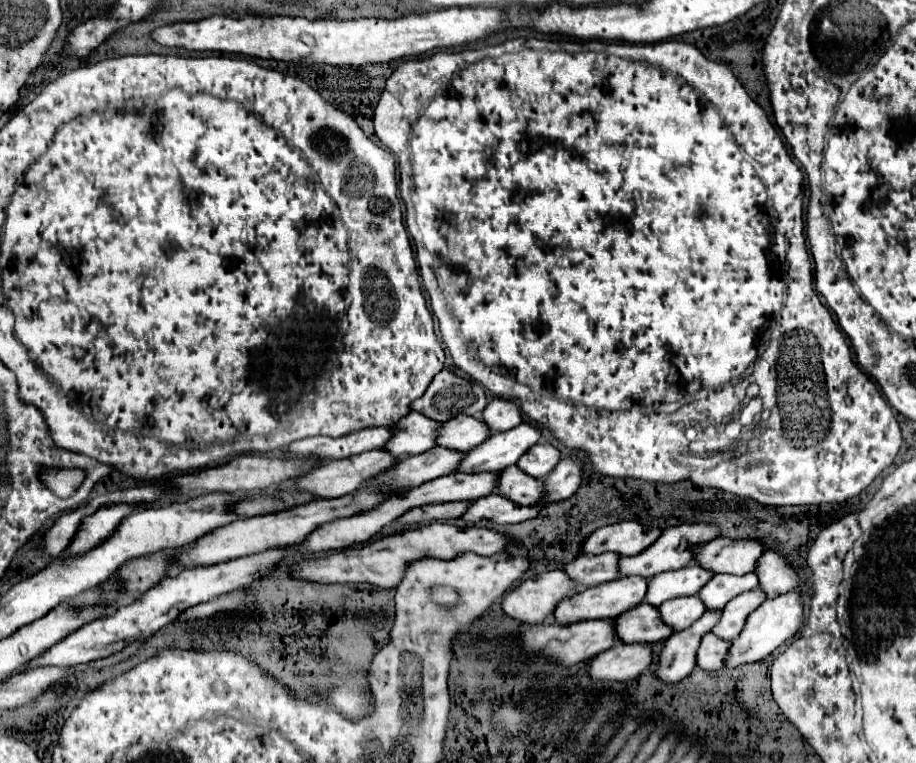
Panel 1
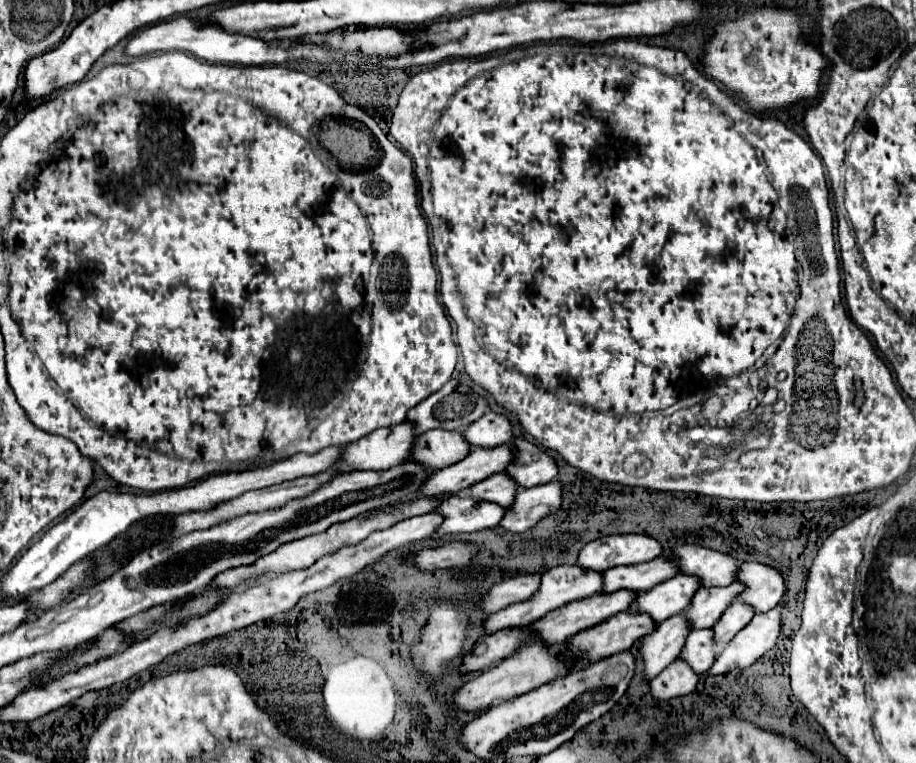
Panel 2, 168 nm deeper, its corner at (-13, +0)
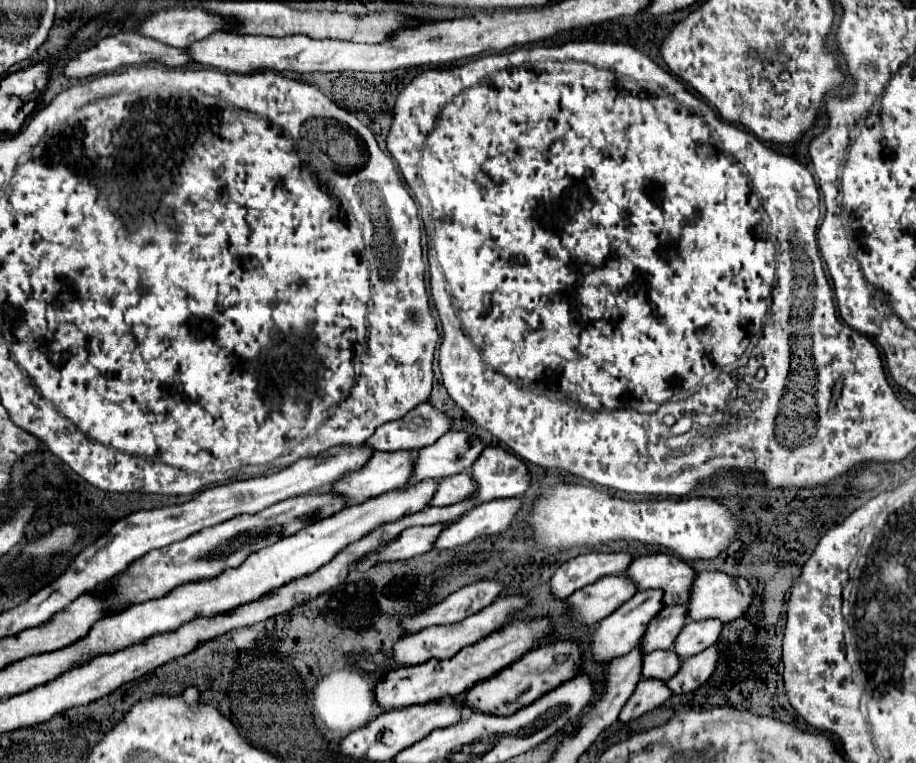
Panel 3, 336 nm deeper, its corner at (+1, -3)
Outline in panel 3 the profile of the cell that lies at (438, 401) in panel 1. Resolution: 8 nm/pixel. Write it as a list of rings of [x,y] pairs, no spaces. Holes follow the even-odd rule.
[[[421,403],[403,419],[389,421],[365,441],[373,451],[417,451],[433,445],[451,427],[451,419],[439,413],[431,403]]]

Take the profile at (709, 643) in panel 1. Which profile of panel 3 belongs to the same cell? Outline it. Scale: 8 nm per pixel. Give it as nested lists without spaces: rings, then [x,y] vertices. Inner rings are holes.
[[[653,651],[643,657],[641,675],[643,679],[663,679],[673,677],[681,667],[681,661],[675,651]]]

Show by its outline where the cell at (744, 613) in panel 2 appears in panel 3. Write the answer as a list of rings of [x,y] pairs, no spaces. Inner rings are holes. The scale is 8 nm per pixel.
[[[705,619],[705,621],[689,621],[683,625],[681,633],[675,639],[673,651],[679,653],[681,659],[693,657],[701,651],[705,651],[707,647],[711,647],[719,633],[721,633],[723,623],[717,619]]]

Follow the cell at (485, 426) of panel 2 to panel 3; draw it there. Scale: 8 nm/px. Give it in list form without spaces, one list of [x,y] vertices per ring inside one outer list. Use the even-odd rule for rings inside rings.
[[[449,431],[433,445],[419,451],[413,473],[405,487],[413,487],[425,479],[441,479],[467,471],[483,451],[483,443],[463,431]]]

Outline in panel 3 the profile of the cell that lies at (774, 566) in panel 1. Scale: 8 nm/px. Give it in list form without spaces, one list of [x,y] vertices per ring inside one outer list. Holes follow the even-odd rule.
[[[697,573],[695,581],[689,591],[689,601],[687,601],[687,617],[693,621],[703,621],[703,619],[719,619],[723,623],[733,621],[749,609],[749,603],[753,599],[753,591],[745,579],[731,577],[725,573]]]

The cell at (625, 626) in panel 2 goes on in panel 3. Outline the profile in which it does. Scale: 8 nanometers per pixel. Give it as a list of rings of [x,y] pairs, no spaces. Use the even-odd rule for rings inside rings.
[[[557,641],[553,645],[533,649],[525,653],[521,659],[517,659],[513,665],[509,665],[507,669],[501,669],[501,673],[471,687],[463,695],[465,705],[469,705],[469,709],[473,711],[487,713],[487,715],[503,715],[503,717],[513,715],[521,707],[533,703],[541,695],[555,689],[559,683],[575,677],[579,669],[579,661],[581,661],[581,651],[571,641]]]

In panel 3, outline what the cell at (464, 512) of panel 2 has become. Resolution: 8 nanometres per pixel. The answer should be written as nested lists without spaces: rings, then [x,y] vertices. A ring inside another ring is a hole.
[[[429,525],[429,527],[411,527],[405,529],[395,541],[391,541],[387,547],[377,549],[377,553],[371,553],[369,557],[365,557],[359,565],[357,571],[365,571],[371,569],[379,563],[385,561],[403,561],[403,559],[411,559],[415,555],[421,555],[429,549],[433,549],[433,543],[437,539],[437,535],[441,533],[443,525]]]

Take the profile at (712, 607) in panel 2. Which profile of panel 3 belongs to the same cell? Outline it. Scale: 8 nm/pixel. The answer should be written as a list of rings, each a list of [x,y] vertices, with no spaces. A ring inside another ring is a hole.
[[[673,605],[673,607],[663,607],[653,621],[649,621],[645,635],[641,637],[639,649],[641,653],[651,653],[655,649],[671,649],[675,637],[683,629],[687,619],[687,607],[685,605]]]

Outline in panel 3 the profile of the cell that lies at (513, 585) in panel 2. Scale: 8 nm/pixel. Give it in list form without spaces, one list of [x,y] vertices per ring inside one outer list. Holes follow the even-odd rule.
[[[479,581],[479,583],[467,585],[459,591],[455,591],[445,601],[425,609],[425,613],[411,617],[409,621],[405,621],[405,625],[401,625],[401,629],[405,629],[405,633],[417,633],[429,625],[457,623],[457,621],[481,611],[483,607],[491,605],[497,599],[497,595],[501,593],[501,589],[503,589],[503,585],[499,585],[495,581]]]

